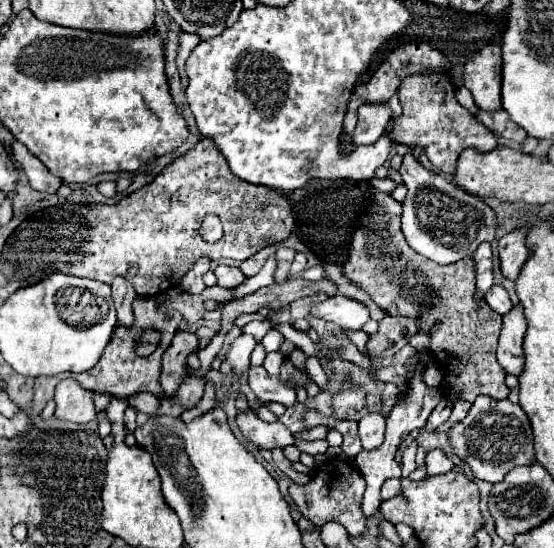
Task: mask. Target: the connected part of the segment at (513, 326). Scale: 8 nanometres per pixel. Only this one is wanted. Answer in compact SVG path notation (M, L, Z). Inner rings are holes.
M517 306L509 314L503 316L503 328L497 348L497 360L505 368L505 372L513 376L521 376L525 356L523 356L523 336L527 330L527 322L523 316L523 308Z

